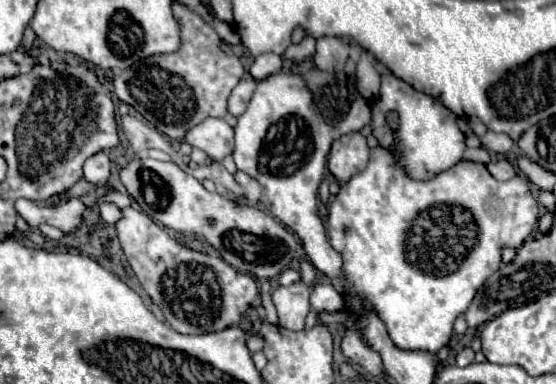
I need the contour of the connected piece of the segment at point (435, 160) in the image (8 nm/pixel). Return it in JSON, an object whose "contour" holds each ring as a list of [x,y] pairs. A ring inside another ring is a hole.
{"contour":[[[393,74],[381,76],[381,92],[371,110],[371,128],[379,146],[391,150],[399,160],[399,166],[413,180],[431,180],[431,176],[445,172],[463,158],[465,134],[457,126],[457,116],[433,96],[417,92]],[[389,112],[397,112],[399,116],[397,130],[391,130],[387,124]]]}

